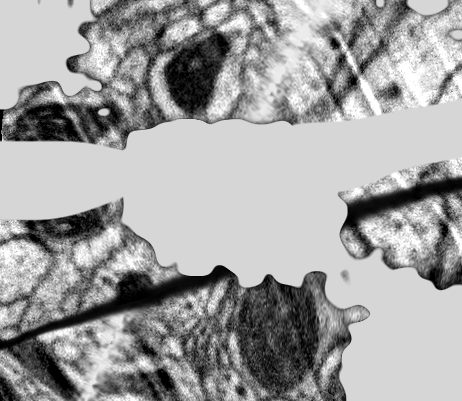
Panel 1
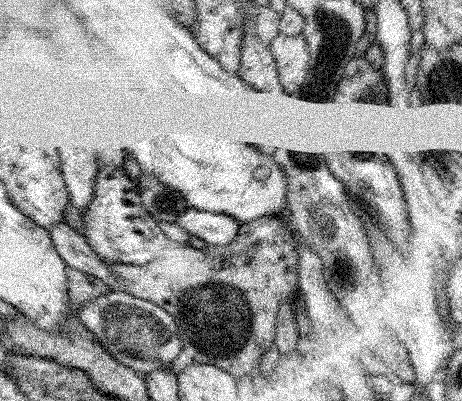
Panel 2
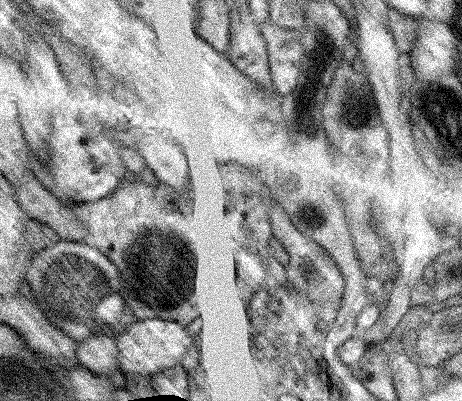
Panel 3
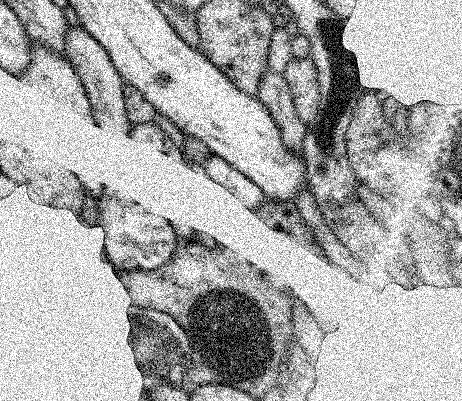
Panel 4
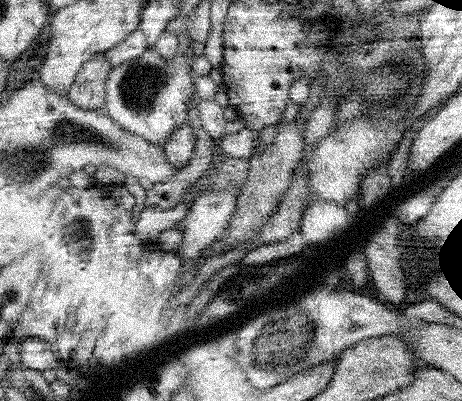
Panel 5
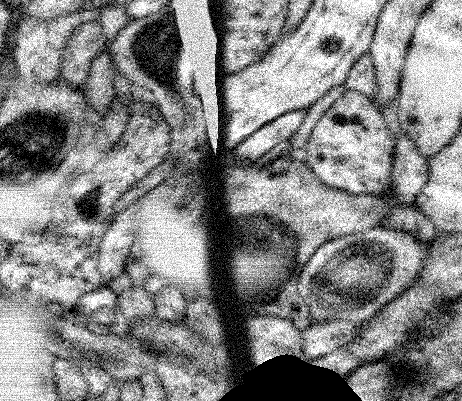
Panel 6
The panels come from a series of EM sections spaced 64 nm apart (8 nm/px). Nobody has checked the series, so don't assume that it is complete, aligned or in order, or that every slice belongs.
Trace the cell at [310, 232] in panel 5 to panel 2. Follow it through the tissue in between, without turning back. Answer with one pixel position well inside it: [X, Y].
[218, 230]

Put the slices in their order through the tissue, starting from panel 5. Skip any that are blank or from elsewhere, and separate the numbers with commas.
5, 1, 6, 4, 2, 3

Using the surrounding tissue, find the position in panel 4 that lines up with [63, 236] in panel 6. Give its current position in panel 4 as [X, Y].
[423, 257]

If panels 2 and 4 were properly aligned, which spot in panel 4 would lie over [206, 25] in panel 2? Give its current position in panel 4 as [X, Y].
[218, 43]

